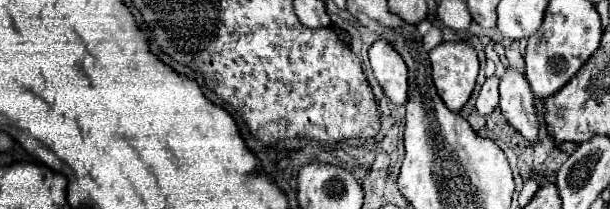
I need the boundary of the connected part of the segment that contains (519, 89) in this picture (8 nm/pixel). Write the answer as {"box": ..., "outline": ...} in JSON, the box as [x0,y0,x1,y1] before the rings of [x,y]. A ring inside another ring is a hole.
{"box":[499,68,539,144],"outline":[[[507,68],[499,86],[499,108],[507,122],[521,132],[531,144],[537,144],[539,118],[527,78],[517,68]]]}

